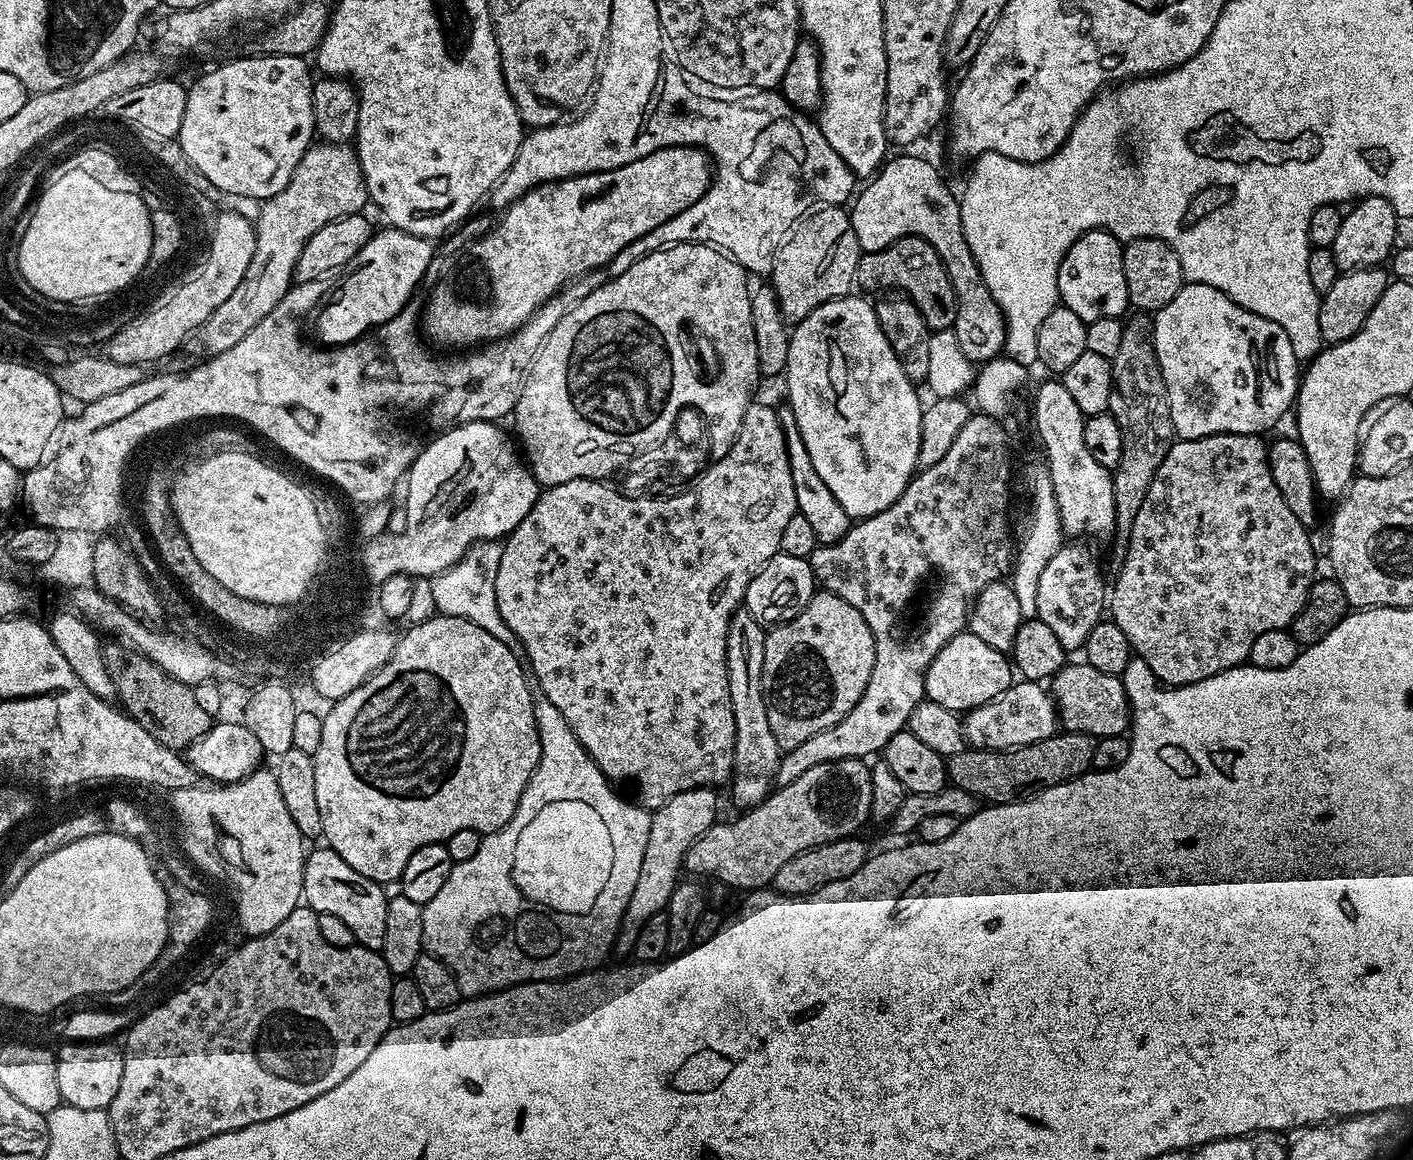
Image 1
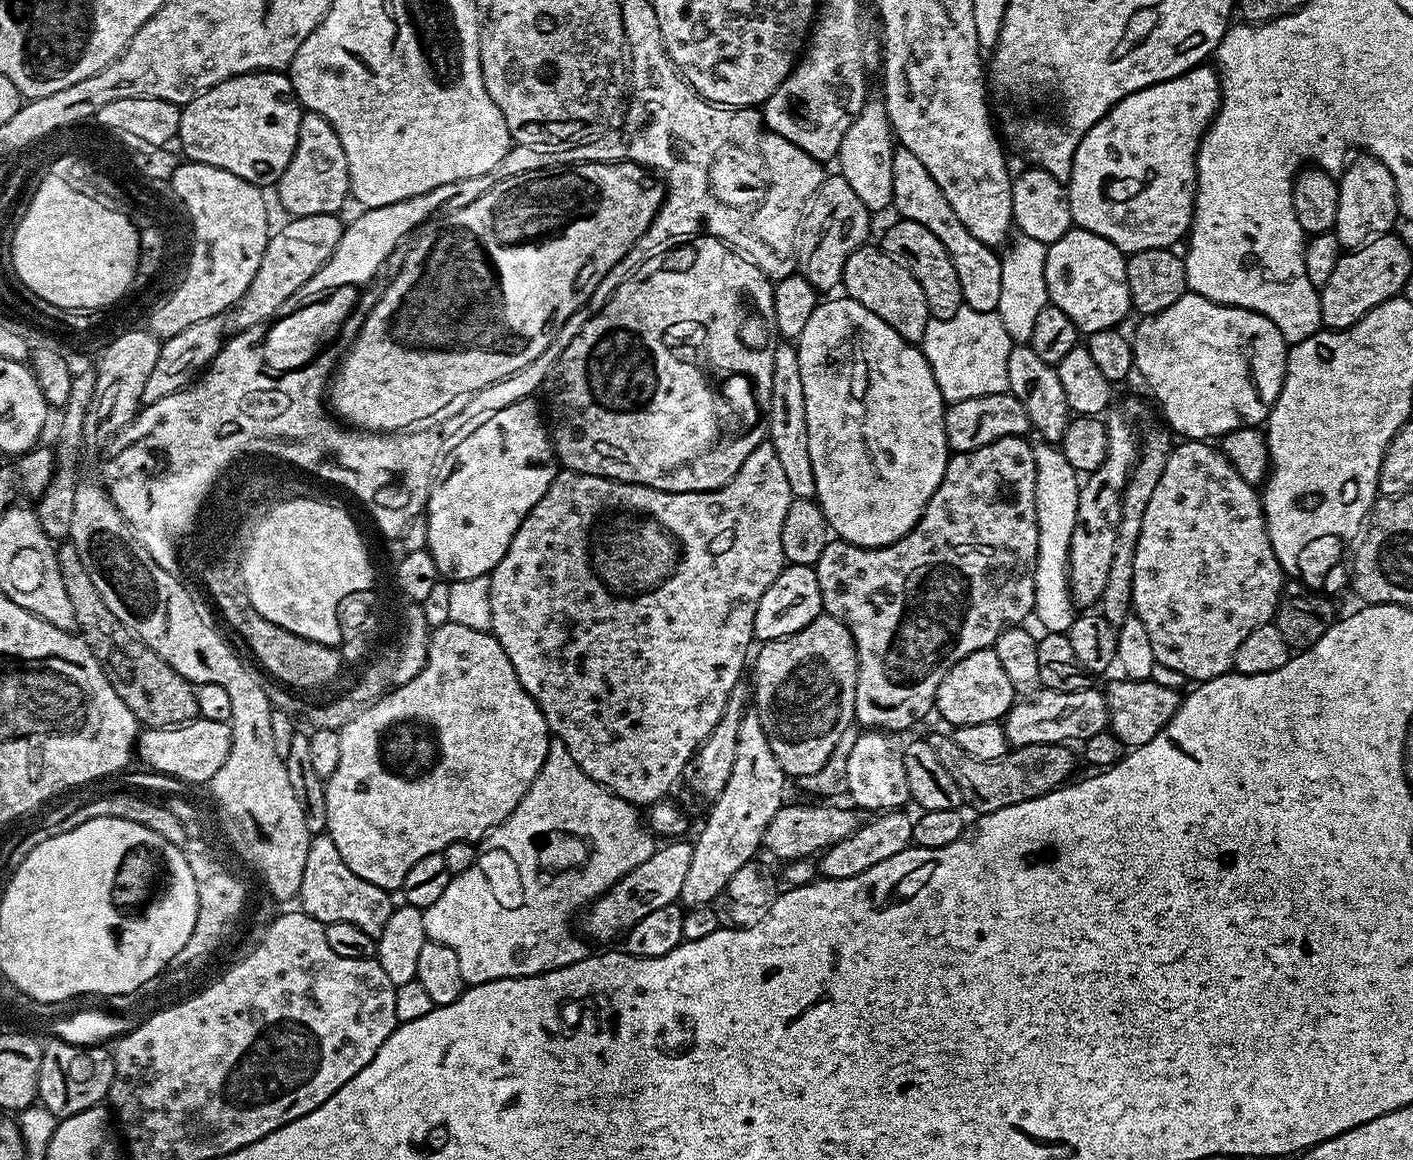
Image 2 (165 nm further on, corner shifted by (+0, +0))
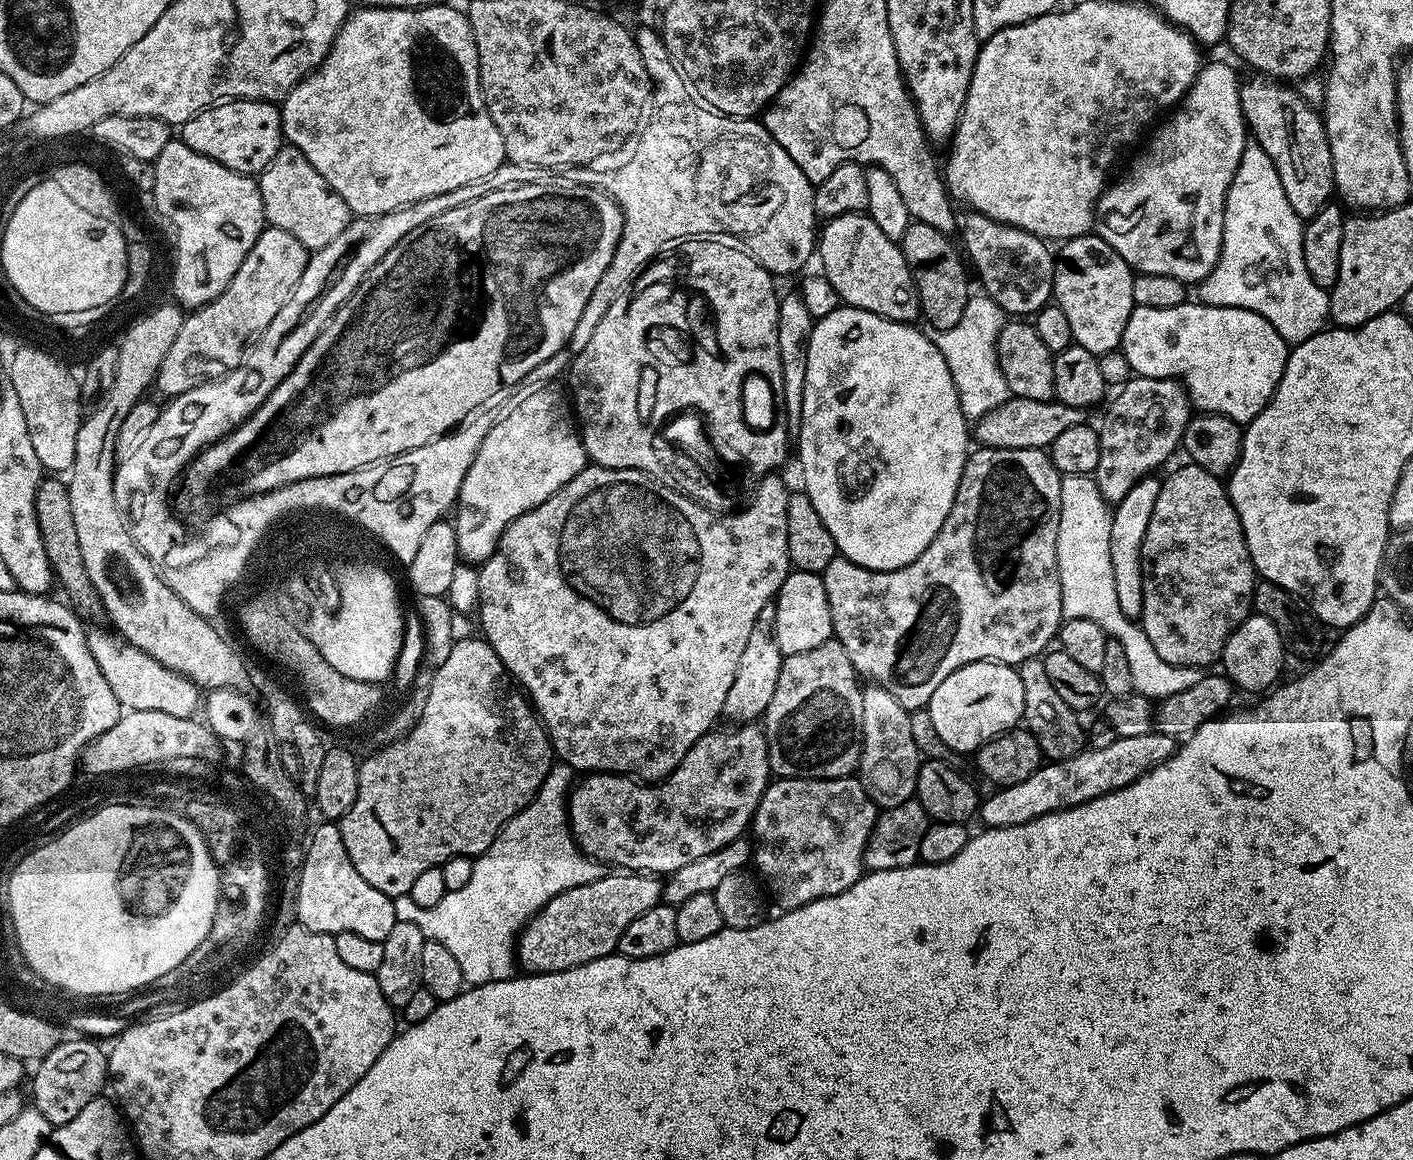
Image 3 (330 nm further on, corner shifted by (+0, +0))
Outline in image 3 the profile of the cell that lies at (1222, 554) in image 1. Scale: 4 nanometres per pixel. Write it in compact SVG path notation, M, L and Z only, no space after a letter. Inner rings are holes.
M1185 463L1185 468L1176 468L1168 477L1163 477L1158 498L1154 502L1154 514L1150 514L1150 526L1146 526L1146 538L1142 538L1142 614L1140 620L1146 638L1150 638L1150 646L1158 650L1158 658L1170 662L1174 666L1186 666L1187 668L1207 669L1207 664L1216 664L1220 659L1226 638L1237 628L1252 612L1252 595L1256 589L1258 573L1252 564L1250 550L1246 546L1246 538L1242 530L1242 522L1234 510L1234 506L1228 497L1228 489L1222 483L1221 477L1202 470L1196 464Z

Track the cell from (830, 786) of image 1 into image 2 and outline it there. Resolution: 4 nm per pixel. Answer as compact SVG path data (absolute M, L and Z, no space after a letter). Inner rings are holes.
M676 838L671 842L661 843L656 852L650 854L646 862L642 862L642 866L634 866L630 874L614 882L614 886L610 886L599 898L583 909L579 917L580 924L578 920L579 931L589 941L612 940L615 936L616 939L623 937L624 933L634 926L634 922L646 918L646 914L679 901L682 894L682 882L686 878L686 870L691 861L692 844L689 841Z

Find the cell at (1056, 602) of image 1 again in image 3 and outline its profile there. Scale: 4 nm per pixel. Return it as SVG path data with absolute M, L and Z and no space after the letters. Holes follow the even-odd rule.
M1133 375L1131 380L1119 385L1116 397L1107 401L1108 409L1104 412L1104 421L1098 424L1100 434L1100 453L1098 454L1098 466L1094 473L1094 479L1102 498L1109 505L1114 506L1126 498L1126 493L1137 484L1144 476L1151 476L1181 447L1184 439L1184 428L1190 419L1190 401L1188 391L1180 383L1179 379L1159 380L1158 378L1146 378Z

